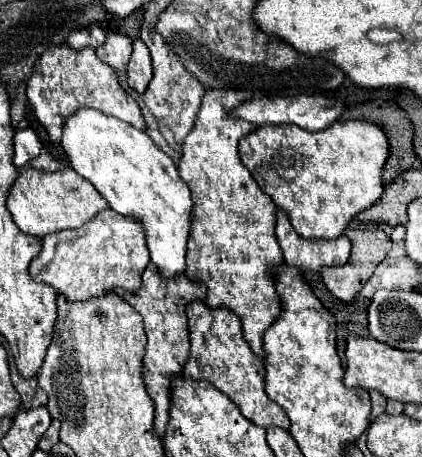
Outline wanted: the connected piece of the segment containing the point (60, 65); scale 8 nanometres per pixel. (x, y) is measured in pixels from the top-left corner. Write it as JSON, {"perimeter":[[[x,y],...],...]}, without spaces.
{"perimeter":[[[61,44],[59,48],[49,48],[43,52],[43,56],[35,62],[33,74],[27,82],[27,98],[35,108],[35,116],[45,126],[53,142],[61,140],[65,116],[83,106],[97,108],[109,116],[129,122],[139,130],[145,130],[145,120],[137,102],[121,88],[115,70],[109,64],[103,64],[91,48],[73,50],[67,44]]]}

